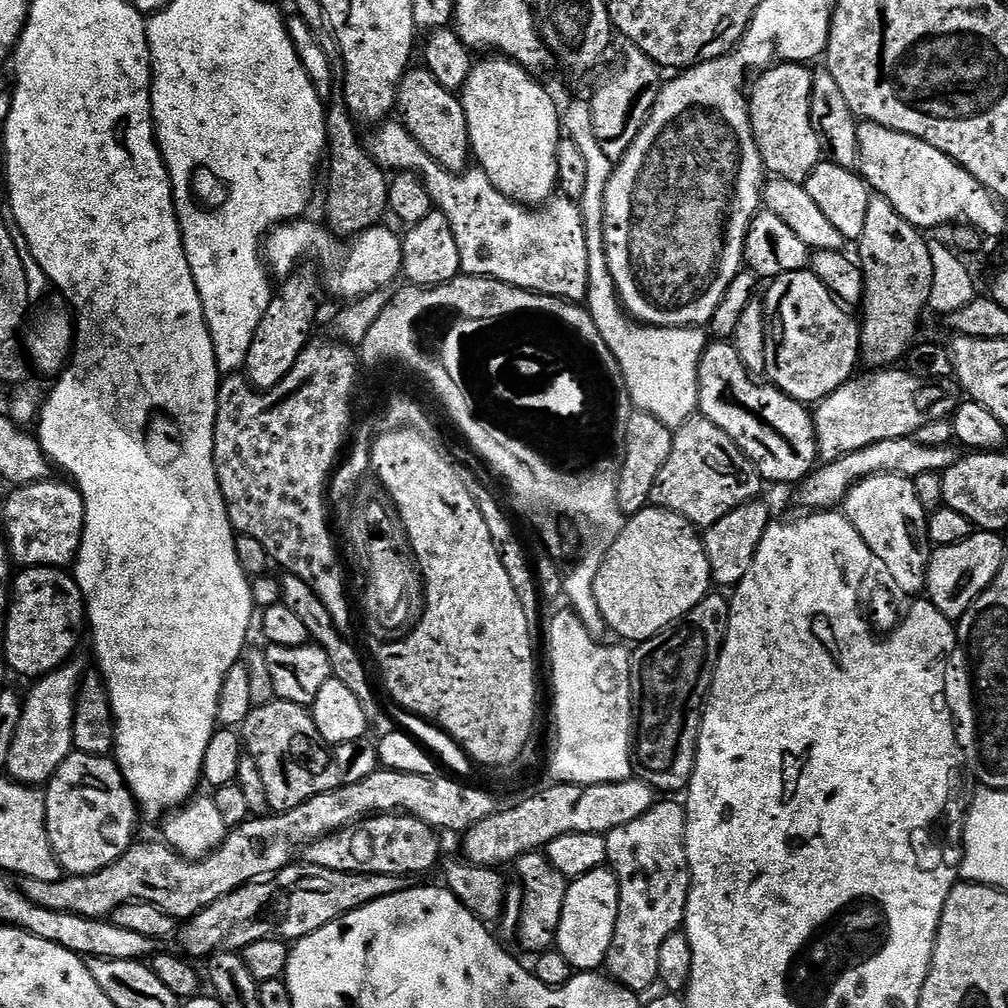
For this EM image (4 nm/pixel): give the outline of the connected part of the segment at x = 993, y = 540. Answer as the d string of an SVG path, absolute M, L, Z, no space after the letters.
M973 531L970 538L958 542L954 546L942 546L932 553L932 559L928 561L928 582L926 585L927 599L932 601L934 607L942 610L950 618L965 616L972 609L973 602L985 592L994 582L994 578L1000 573L1000 568L1006 562L1004 556L1003 535L994 532Z

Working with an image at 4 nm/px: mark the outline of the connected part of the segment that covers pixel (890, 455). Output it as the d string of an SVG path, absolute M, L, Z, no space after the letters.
M913 437L874 442L874 446L866 446L857 452L846 454L832 464L817 467L807 480L795 489L796 500L804 510L836 510L843 505L850 489L860 480L868 476L907 476L915 478L918 474L931 472L944 473L950 466L954 466L958 459L955 447L943 444L942 446L922 446Z

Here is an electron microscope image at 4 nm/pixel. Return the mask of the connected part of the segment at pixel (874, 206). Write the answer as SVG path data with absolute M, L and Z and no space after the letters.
M872 196L870 206L866 206L866 227L862 229L858 241L860 256L858 263L864 271L864 320L860 324L860 351L863 363L876 364L872 366L896 366L907 357L914 341L916 331L920 328L920 319L928 308L930 290L934 286L934 262L928 249L929 241L924 240L925 233L915 228L886 198Z

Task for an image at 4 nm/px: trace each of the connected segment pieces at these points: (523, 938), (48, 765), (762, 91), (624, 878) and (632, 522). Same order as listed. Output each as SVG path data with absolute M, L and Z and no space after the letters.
M543 851L528 852L515 861L514 869L520 875L520 948L524 952L539 954L547 952L555 945L558 922L562 922L562 902L566 902L566 890L570 883Z
M73 658L62 668L39 677L26 692L22 718L18 722L18 734L14 734L14 746L10 746L7 775L19 784L47 785L52 775L62 766L64 759L74 751L72 731L76 725L76 694L86 667L79 658Z
M777 64L763 69L750 84L748 111L752 114L752 129L756 145L765 169L773 177L803 184L808 176L822 163L822 137L812 121L812 73L804 64Z
M664 798L656 803L642 818L634 818L626 826L608 833L608 864L620 883L620 913L614 926L614 942L610 942L606 972L617 984L637 994L659 981L658 950L670 934L681 931L684 911L688 905L688 891L692 889L692 871L688 869L686 854L686 822L688 814L683 803L676 798Z
M649 506L641 512L631 513L611 542L613 544L608 548L608 557L601 559L597 578L594 579L593 596L598 600L602 618L616 636L621 636L621 641L643 642L654 638L690 614L698 602L710 595L713 583L704 541L701 533L686 518L665 508Z

